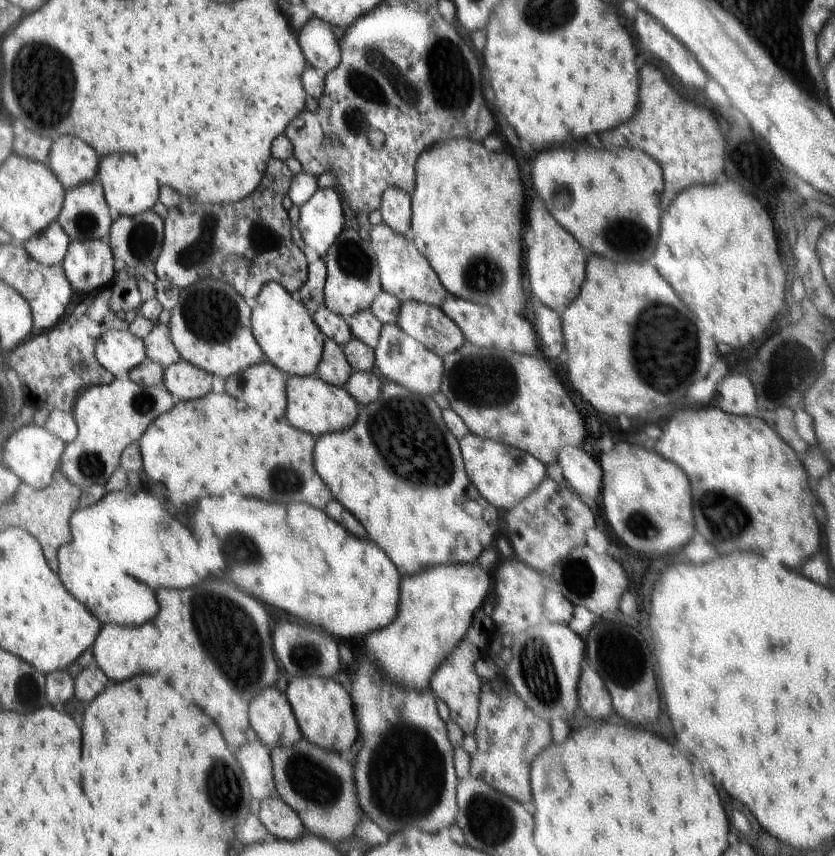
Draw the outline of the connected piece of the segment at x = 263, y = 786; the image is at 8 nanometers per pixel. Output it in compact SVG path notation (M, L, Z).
M256 737L249 738L235 754L246 779L251 798L264 800L274 794L274 772L270 748Z

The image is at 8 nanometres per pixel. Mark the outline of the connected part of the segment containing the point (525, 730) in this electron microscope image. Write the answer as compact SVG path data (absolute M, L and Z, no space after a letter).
M504 673L482 683L479 714L475 730L477 746L470 759L470 775L522 804L530 802L530 762L542 748L553 742L550 722L538 718L526 706L512 684L508 684Z

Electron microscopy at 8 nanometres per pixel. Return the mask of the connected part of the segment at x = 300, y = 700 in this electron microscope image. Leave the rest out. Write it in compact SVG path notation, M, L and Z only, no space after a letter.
M294 676L290 677L287 684L286 698L294 713L294 718L300 727L302 736L312 744L319 745L324 750L329 750L340 755L340 758L351 761L354 754L350 752L358 736L356 727L355 710L351 696L344 682L342 686L324 677Z

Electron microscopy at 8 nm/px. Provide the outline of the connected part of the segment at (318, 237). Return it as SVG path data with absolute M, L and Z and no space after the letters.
M319 188L314 192L314 196L310 196L310 200L299 208L297 226L304 244L322 258L326 257L332 242L344 230L344 215L340 204L341 198L336 191Z

